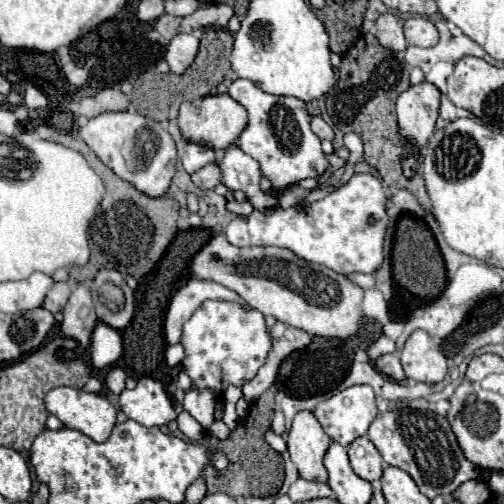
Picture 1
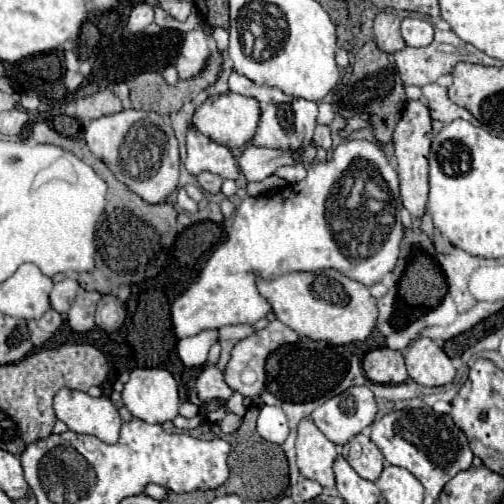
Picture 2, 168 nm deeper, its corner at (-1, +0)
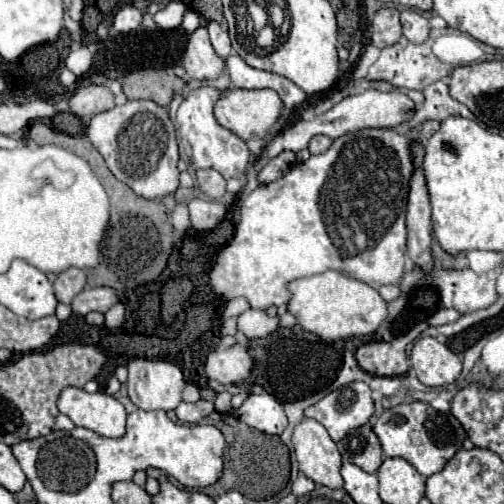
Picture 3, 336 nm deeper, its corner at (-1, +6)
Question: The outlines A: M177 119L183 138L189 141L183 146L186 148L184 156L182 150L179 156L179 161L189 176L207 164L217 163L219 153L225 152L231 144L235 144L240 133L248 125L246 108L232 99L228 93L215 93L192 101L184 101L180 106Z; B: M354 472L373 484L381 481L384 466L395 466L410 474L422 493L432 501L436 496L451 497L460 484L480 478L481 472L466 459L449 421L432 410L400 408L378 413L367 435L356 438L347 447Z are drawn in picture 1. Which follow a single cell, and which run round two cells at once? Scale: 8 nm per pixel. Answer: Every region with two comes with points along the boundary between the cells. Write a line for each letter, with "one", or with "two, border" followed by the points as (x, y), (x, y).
A: two, border (189, 142), (194, 141), (207, 145), (218, 153)
B: two, border (367, 434), (368, 439), (381, 456), (384, 465)

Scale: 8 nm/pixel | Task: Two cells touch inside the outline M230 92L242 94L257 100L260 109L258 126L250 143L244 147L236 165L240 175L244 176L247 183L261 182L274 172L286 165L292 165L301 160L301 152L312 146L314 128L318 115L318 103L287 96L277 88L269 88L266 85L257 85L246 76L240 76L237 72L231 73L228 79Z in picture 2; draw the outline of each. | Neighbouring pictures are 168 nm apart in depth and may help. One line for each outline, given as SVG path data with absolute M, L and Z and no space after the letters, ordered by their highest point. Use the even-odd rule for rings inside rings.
M237 72L231 73L228 79L230 92L242 94L257 100L260 109L258 126L250 145L258 148L271 148L289 151L290 153L301 153L304 149L312 146L314 128L318 115L318 103L287 96L277 88L269 88L266 85L257 85L246 76L240 76Z
M250 144L244 147L236 165L240 175L244 176L247 183L261 182L274 172L286 165L292 165L301 160L301 153L290 153L280 149L258 148Z

